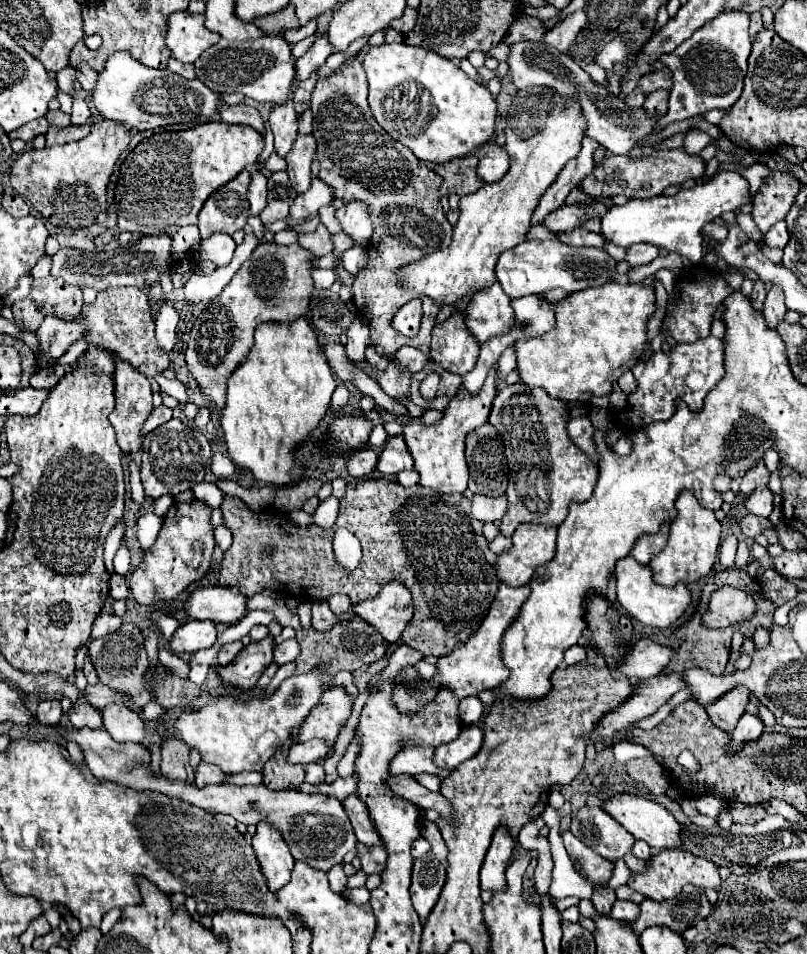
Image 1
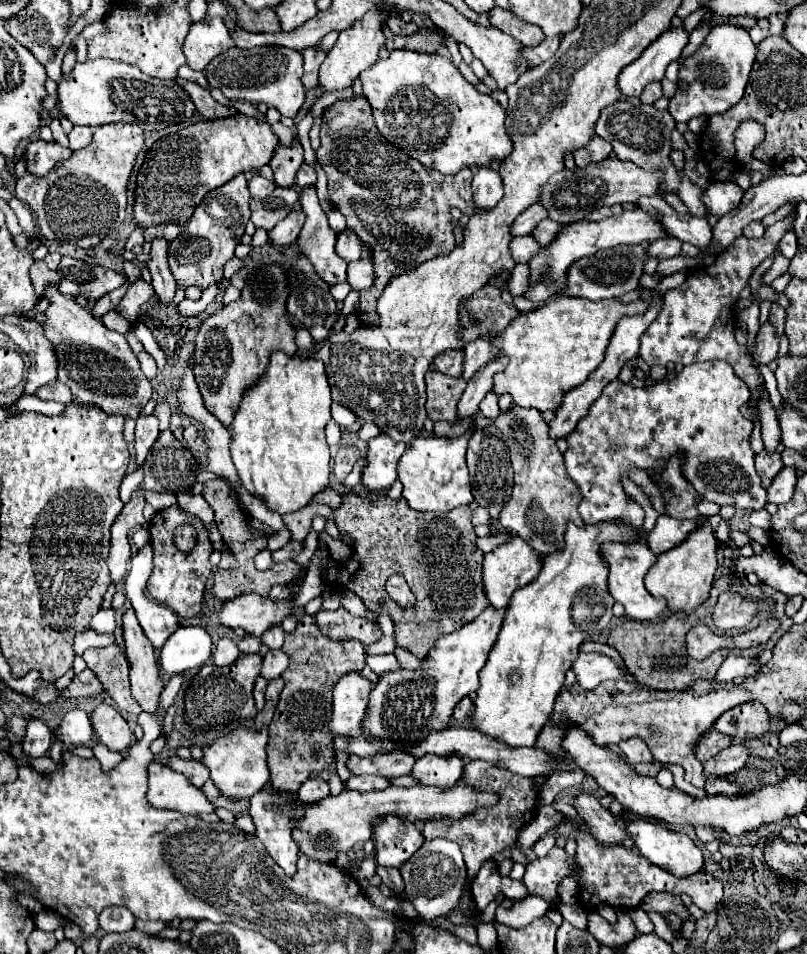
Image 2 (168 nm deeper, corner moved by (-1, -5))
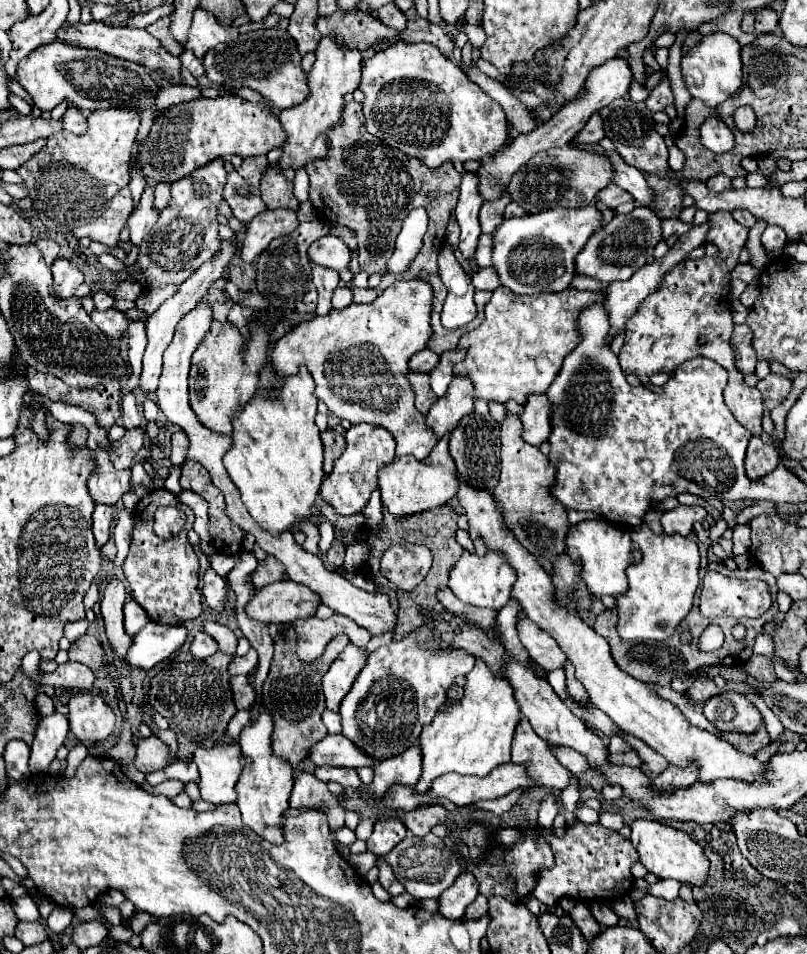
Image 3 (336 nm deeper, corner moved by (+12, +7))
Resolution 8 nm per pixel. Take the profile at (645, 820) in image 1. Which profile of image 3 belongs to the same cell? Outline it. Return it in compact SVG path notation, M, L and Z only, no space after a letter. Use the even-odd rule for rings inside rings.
M635 820L631 822L631 842L633 848L639 852L639 862L655 874L659 880L673 878L681 884L689 886L703 886L709 876L709 860L703 852L703 848L683 830L675 830L671 826L665 826L657 820Z

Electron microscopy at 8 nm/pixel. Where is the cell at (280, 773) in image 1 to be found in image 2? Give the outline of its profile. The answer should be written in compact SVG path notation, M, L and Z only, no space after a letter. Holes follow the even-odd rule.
M304 614L296 630L286 634L286 642L282 646L282 650L290 656L290 666L282 674L286 686L268 726L268 770L274 790L296 792L310 774L322 772L330 766L334 760L330 744L334 736L328 732L326 724L332 712L332 690L344 674L366 666L366 652L360 640L330 640L328 636L322 636L316 626L316 620ZM314 748L322 752L314 752Z

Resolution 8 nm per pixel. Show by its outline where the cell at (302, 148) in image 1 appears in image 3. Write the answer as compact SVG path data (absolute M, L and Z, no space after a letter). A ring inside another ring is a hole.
M313 266L313 284L319 292L319 304L317 304L317 316L325 316L331 312L331 296L339 284L339 274L329 268Z

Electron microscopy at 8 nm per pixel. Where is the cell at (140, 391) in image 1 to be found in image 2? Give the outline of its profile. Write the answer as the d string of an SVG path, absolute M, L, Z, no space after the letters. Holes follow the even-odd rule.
M48 288L46 296L52 304L46 310L44 326L48 340L58 352L58 380L70 386L74 402L80 404L80 396L84 396L84 404L96 404L108 414L136 420L152 396L152 386L128 346L126 336L108 330L102 322L94 320L86 308L56 288Z

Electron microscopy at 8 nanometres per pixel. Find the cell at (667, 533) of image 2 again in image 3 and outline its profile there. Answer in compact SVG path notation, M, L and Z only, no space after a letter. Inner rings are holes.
M699 504L677 506L675 510L669 510L661 516L661 524L663 524L663 530L667 534L689 536L693 524L695 522L705 522L705 518L707 518L707 510Z

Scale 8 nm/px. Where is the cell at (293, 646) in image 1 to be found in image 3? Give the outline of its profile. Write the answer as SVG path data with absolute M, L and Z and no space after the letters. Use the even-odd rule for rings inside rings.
M251 648L245 656L233 656L229 664L229 676L239 676L239 674L251 674L257 668L257 652Z

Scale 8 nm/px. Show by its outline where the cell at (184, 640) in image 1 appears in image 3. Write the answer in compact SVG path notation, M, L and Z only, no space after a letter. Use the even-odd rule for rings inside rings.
M149 622L133 636L133 644L125 654L125 664L131 668L149 670L169 658L187 638L185 626L165 626Z

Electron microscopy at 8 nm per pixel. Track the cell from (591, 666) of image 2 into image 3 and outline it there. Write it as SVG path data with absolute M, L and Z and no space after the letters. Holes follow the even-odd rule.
M519 612L517 620L517 634L523 644L523 648L529 652L529 656L547 672L563 668L565 664L565 654L561 652L559 644L537 624L533 624L523 612Z

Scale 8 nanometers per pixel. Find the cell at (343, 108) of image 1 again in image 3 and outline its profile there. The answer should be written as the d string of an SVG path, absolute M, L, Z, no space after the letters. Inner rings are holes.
M359 102L345 104L343 122L329 132L329 154L327 160L313 160L307 164L309 174L309 200L317 212L317 218L325 224L343 224L347 226L357 242L359 242L359 264L367 274L381 273L381 283L378 288L351 287L353 302L369 304L379 294L396 281L421 278L427 280L433 288L433 352L443 354L447 350L455 350L459 338L477 328L483 322L485 304L491 298L491 292L475 292L477 318L455 330L441 326L441 308L447 296L447 289L438 274L437 258L441 244L445 240L445 230L449 216L457 204L461 174L453 168L453 164L443 164L437 170L429 170L429 180L423 178L425 166L417 158L409 158L397 148L383 144L375 136L365 130L365 118ZM423 206L429 212L429 230L425 234L425 242L421 252L417 254L411 270L402 274L387 272L387 258L395 250L395 238L401 230L403 218L413 210Z

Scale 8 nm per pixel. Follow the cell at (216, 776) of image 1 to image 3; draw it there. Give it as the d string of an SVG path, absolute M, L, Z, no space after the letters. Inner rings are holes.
M149 736L149 738L141 738L135 744L135 758L133 758L133 766L143 772L155 772L165 768L169 758L169 748L165 746L165 742L161 742L157 736Z

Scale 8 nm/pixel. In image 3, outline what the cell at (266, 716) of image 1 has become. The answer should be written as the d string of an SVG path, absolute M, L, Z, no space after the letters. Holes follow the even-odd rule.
M217 744L211 750L197 748L193 762L199 768L201 798L211 804L235 802L235 784L241 774L241 750L235 744Z

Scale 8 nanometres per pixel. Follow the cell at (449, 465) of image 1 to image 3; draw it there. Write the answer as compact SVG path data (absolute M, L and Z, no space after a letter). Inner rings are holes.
M445 434L439 444L433 448L425 462L417 462L413 456L395 456L389 466L383 466L379 472L379 490L383 510L389 512L393 518L413 516L437 506L443 506L457 494L457 472L453 458L449 456L449 434Z

